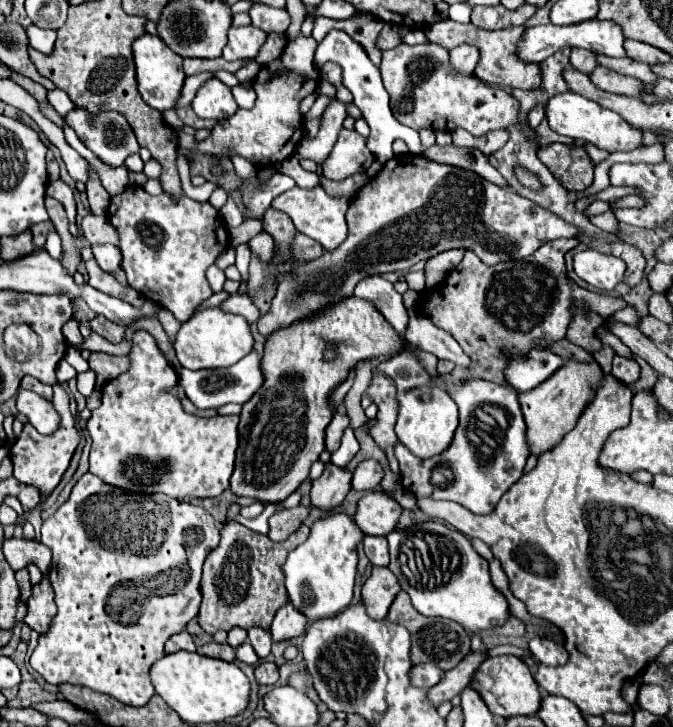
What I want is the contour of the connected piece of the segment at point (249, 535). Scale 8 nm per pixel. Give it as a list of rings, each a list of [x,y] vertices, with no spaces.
[[[230,503],[226,513],[226,523],[220,529],[220,543],[204,561],[204,575],[202,575],[204,597],[198,611],[198,623],[210,635],[216,633],[218,629],[230,631],[234,625],[240,625],[244,629],[250,629],[254,625],[270,627],[276,609],[286,603],[286,587],[282,573],[284,559],[292,549],[296,549],[302,541],[306,541],[310,533],[306,525],[300,525],[292,533],[292,537],[276,543],[268,539],[268,535],[250,531],[248,527],[234,521],[236,515],[240,515],[240,505]]]

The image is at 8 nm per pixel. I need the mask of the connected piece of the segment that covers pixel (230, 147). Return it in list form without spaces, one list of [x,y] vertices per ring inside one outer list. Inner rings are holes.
[[[296,37],[290,41],[284,49],[284,53],[262,67],[260,75],[254,81],[254,91],[258,95],[256,105],[248,109],[238,109],[232,117],[216,123],[212,129],[212,135],[204,141],[194,141],[190,145],[190,135],[180,133],[178,135],[178,149],[192,149],[196,153],[210,153],[218,161],[228,161],[230,151],[236,151],[242,155],[246,161],[250,161],[256,167],[266,167],[266,165],[276,165],[288,159],[300,139],[302,139],[302,115],[298,113],[300,101],[316,91],[316,81],[318,81],[318,69],[314,67],[314,51],[316,51],[316,41],[312,37]],[[266,75],[276,75],[266,81]]]

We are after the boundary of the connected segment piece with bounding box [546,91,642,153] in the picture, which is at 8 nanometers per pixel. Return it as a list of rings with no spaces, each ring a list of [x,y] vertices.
[[[566,91],[562,95],[556,95],[546,105],[546,117],[550,123],[550,129],[558,135],[566,135],[572,139],[584,139],[588,143],[594,143],[600,149],[606,149],[608,153],[614,151],[632,151],[642,145],[642,131],[628,125],[618,113],[600,107],[594,101],[584,99],[582,95],[574,91]]]

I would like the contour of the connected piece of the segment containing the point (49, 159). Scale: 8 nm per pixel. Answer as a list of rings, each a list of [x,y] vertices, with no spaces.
[[[49,149],[46,154],[46,169],[49,182],[56,181],[60,178],[60,169],[56,160],[54,160],[53,152]]]

